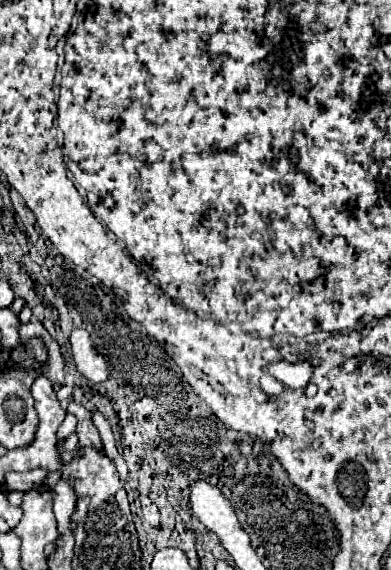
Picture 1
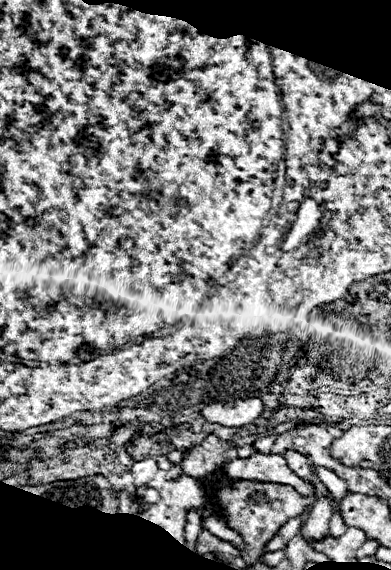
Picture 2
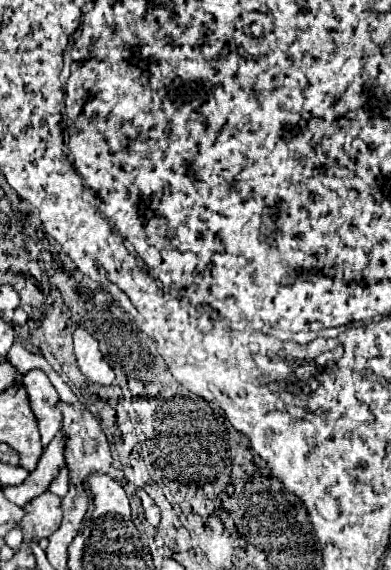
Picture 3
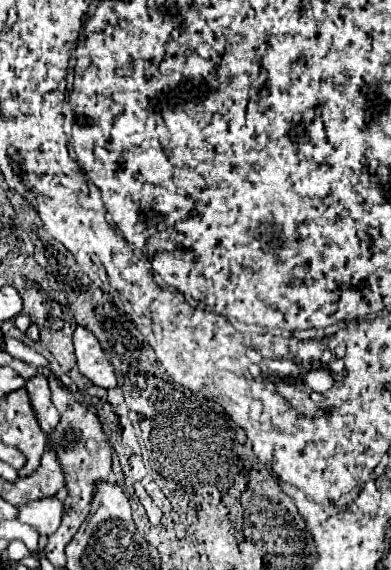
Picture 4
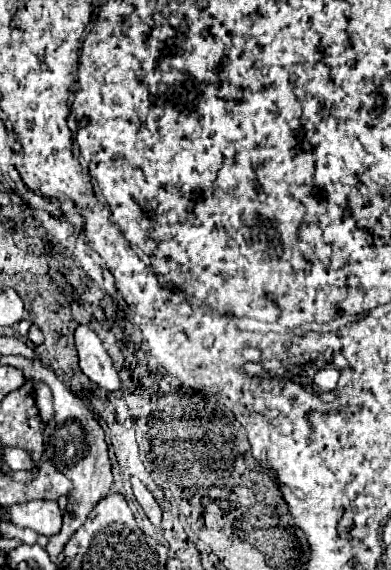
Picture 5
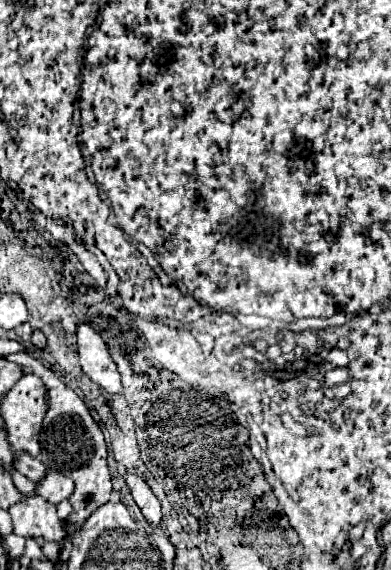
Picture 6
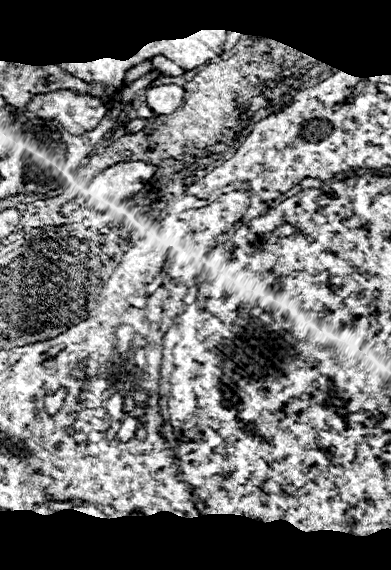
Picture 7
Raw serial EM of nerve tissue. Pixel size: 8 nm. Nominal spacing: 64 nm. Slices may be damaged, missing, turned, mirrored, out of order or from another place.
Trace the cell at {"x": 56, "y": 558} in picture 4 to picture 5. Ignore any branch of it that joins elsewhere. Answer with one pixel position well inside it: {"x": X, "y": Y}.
{"x": 75, "y": 443}

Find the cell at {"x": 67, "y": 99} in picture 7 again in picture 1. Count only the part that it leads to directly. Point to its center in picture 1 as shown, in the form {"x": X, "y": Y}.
{"x": 3, "y": 403}

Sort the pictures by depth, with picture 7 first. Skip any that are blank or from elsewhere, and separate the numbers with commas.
7, 6, 5, 4, 3, 2, 1

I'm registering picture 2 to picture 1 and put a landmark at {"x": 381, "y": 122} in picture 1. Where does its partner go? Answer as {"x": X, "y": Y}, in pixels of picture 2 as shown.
{"x": 101, "y": 53}

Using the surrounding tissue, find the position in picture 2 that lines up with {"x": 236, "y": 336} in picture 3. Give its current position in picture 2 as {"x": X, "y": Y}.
{"x": 251, "y": 263}

